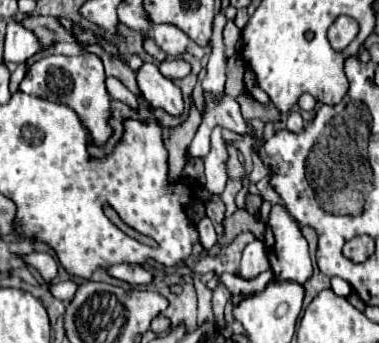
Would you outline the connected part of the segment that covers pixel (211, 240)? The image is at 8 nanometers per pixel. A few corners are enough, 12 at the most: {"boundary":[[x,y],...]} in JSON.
{"boundary":[[203,217],[197,223],[201,245],[211,249],[217,241],[213,221]]}

